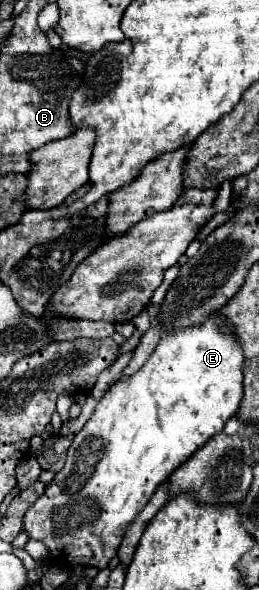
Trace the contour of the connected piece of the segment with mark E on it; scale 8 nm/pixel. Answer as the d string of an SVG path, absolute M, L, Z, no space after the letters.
M211 312L205 316L203 322L199 324L193 324L189 328L177 328L175 332L167 334L165 338L161 338L161 342L157 344L155 352L147 358L147 362L129 378L121 378L117 380L107 392L105 396L99 400L93 416L85 422L85 426L75 434L73 442L71 442L71 448L67 450L67 460L65 460L65 466L61 472L57 472L55 480L47 486L45 494L27 510L25 514L25 520L23 520L23 528L29 532L29 538L33 540L41 540L53 558L57 560L63 560L67 566L73 566L73 564L85 564L85 566L95 566L95 568L105 568L109 564L109 560L117 554L117 548L123 540L123 534L127 530L127 526L131 524L131 520L143 510L143 506L147 504L147 500L151 498L151 494L155 492L155 488L167 480L173 470L183 464L193 452L197 452L211 436L215 436L215 432L219 432L219 428L223 428L223 424L233 416L237 414L239 406L241 406L241 400L243 400L243 350L241 350L241 344L235 336L235 330L231 328L231 324L227 324L227 318L221 316L219 312Z

